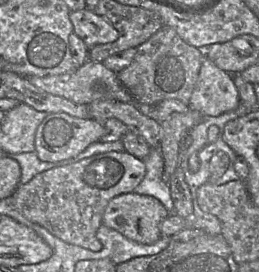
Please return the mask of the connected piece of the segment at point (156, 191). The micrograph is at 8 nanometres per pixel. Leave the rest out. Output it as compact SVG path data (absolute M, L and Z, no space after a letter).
M151 148L142 161L145 163L146 174L133 192L158 199L169 213L173 213L174 205L170 187L164 179L164 158L160 148Z

